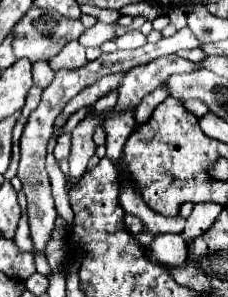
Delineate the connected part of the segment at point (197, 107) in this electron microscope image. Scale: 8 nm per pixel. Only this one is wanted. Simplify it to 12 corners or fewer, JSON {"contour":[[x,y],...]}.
{"contour":[[198,99],[184,101],[184,107],[190,109],[196,117],[210,113],[210,107]]}

